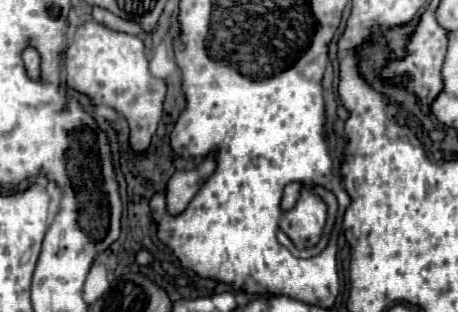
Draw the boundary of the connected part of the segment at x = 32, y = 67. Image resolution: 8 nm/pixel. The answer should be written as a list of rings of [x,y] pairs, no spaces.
[[[28,49],[24,51],[24,63],[26,63],[26,69],[32,77],[38,77],[38,67],[40,67],[40,57],[34,49]]]

